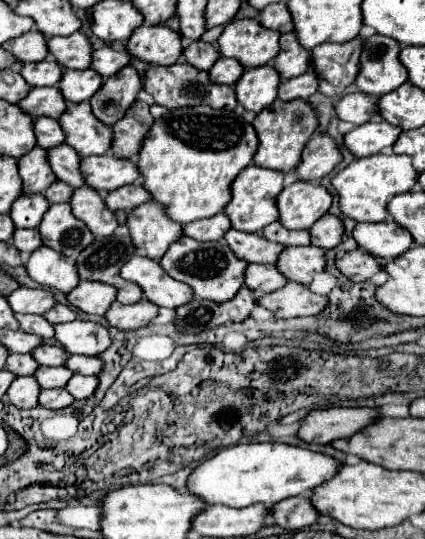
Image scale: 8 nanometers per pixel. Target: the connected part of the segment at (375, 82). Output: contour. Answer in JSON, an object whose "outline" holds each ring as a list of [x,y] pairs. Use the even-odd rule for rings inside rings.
{"outline":[[[372,34],[364,38],[364,46],[366,52],[364,56],[360,52],[360,70],[354,80],[360,92],[382,96],[396,90],[408,80],[408,72],[396,58],[396,54],[400,52],[400,44],[394,38]]]}

